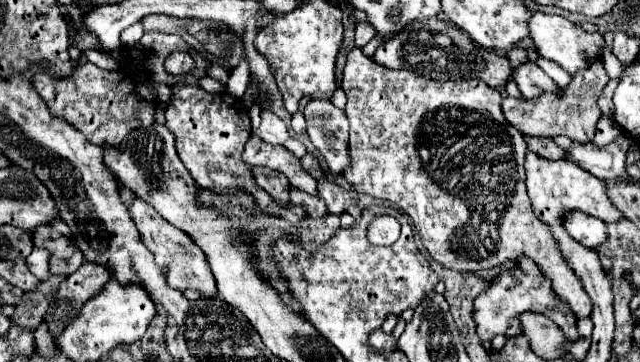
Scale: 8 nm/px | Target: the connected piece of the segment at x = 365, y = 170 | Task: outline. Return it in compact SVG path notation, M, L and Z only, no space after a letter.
M353 47L347 55L341 87L347 93L345 115L351 123L349 143L353 157L353 165L345 171L345 177L355 185L355 191L391 201L405 211L415 221L413 227L421 235L425 249L441 265L473 273L529 257L539 265L543 277L551 279L553 291L567 301L575 317L591 317L591 297L587 297L573 269L567 267L551 229L533 211L523 169L527 143L505 121L499 91L479 79L435 81L413 71L393 71L363 55L359 47Z

